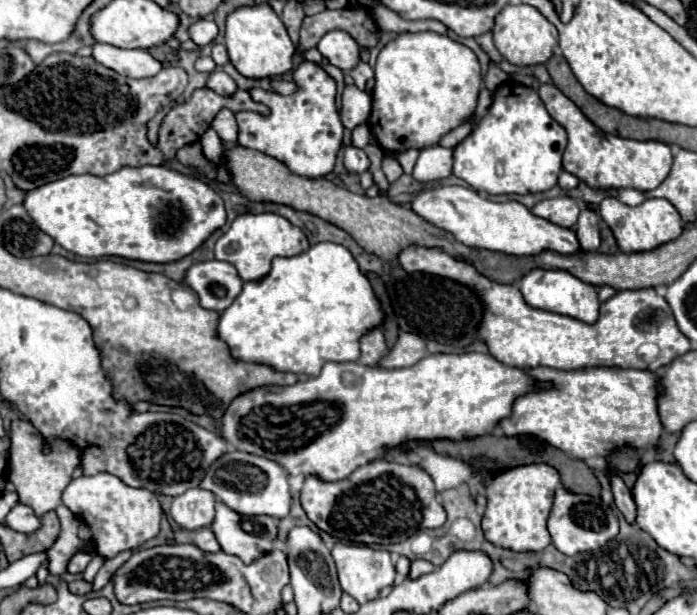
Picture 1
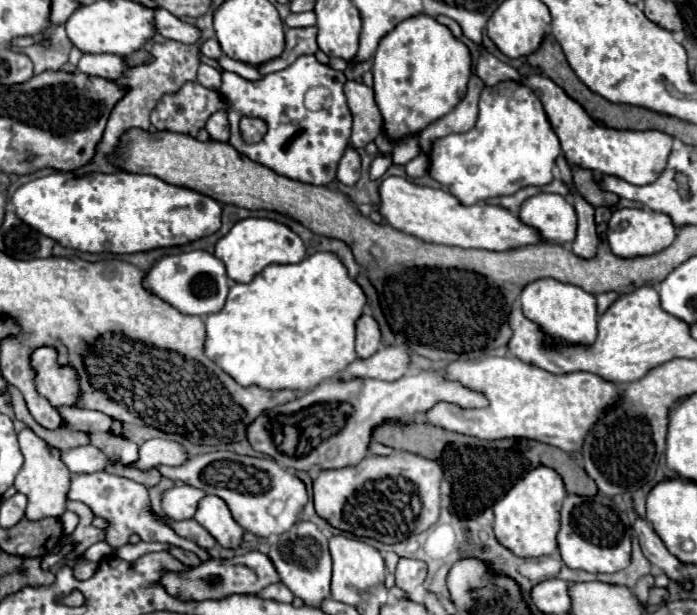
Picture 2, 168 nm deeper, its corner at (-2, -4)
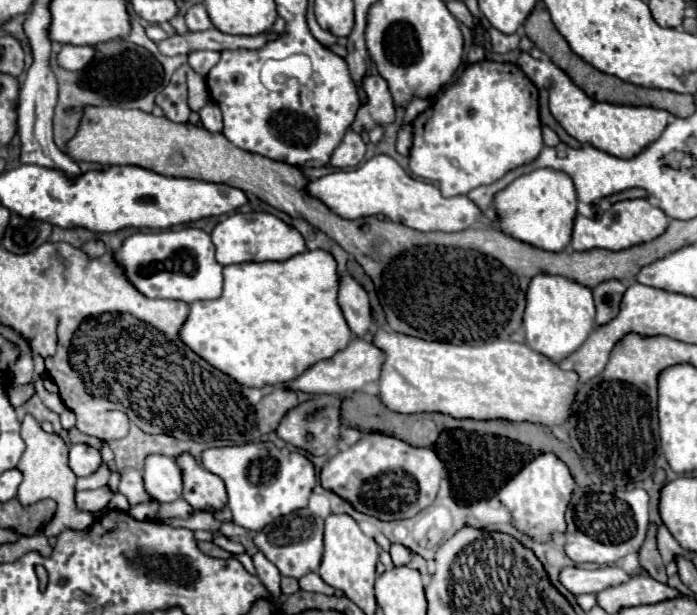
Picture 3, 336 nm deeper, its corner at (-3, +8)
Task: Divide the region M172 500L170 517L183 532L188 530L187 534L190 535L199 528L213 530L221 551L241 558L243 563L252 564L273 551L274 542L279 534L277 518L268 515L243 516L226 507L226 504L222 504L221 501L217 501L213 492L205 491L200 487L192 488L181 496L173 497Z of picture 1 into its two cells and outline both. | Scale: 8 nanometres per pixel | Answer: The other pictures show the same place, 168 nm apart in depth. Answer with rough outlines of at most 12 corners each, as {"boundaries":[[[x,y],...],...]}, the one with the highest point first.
{"boundaries":[[[203,488],[173,497],[170,517],[187,534],[210,529],[217,497]],[[216,502],[222,552],[252,564],[273,551],[279,520]]]}

